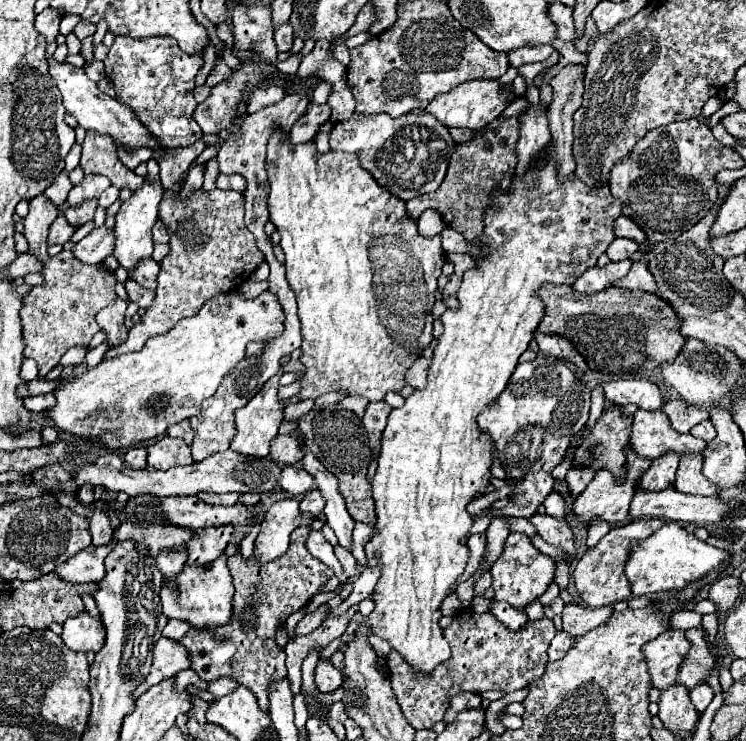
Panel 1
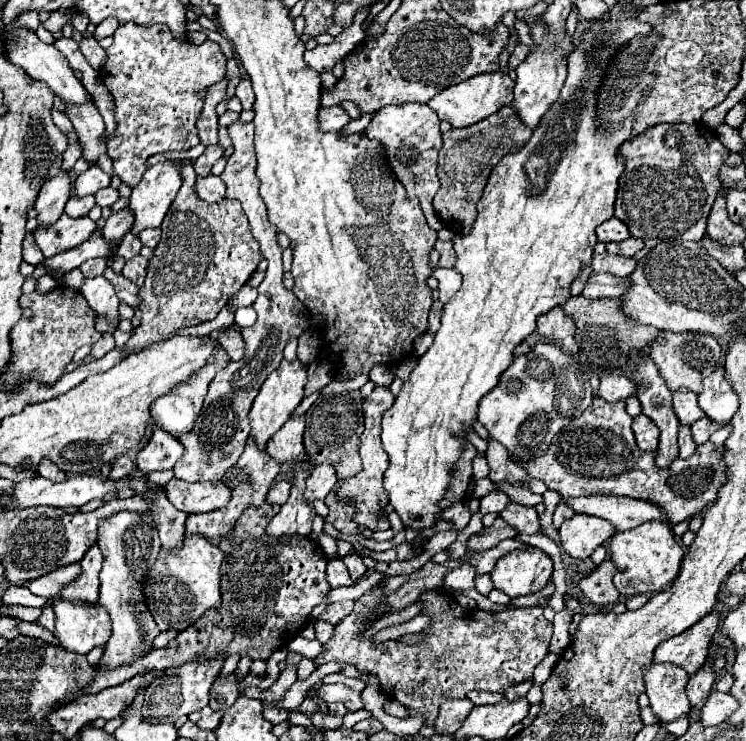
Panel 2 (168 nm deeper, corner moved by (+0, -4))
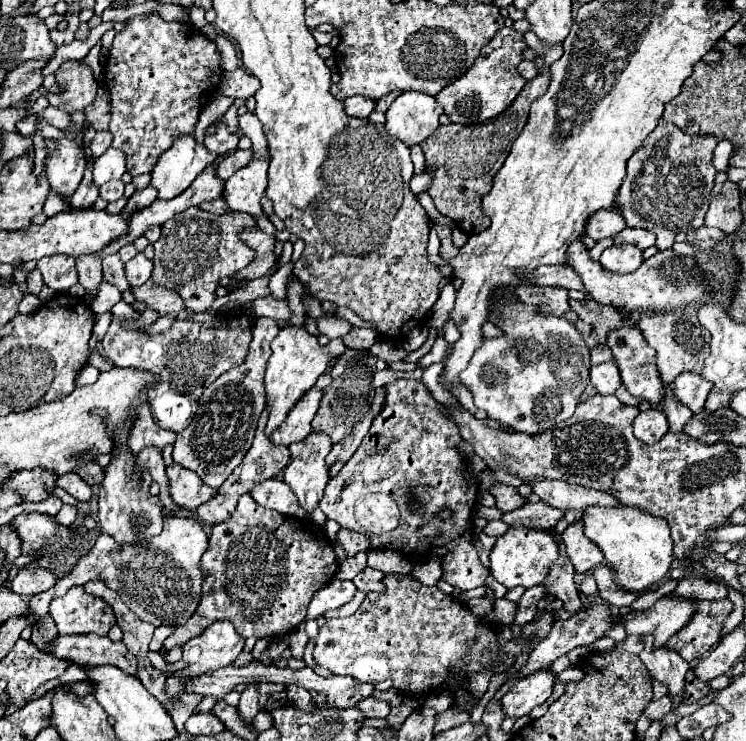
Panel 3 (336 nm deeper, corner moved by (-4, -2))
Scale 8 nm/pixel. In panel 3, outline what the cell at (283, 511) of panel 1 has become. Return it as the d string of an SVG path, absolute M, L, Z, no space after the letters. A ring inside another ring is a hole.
M312 431L304 441L290 445L290 463L284 469L284 483L290 485L300 505L312 513L322 499L330 479L326 455L332 449L332 439L322 431Z

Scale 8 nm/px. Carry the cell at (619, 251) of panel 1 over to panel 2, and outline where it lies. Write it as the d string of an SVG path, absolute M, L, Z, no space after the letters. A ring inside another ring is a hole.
M626 239L620 243L606 243L606 253L608 255L620 255L620 257L634 257L640 249L644 247L644 243L640 239Z

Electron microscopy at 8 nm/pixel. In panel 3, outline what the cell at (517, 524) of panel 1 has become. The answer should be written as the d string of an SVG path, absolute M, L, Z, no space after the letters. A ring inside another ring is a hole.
M538 501L538 503L526 503L510 513L504 513L502 521L506 521L508 525L524 525L524 527L552 531L552 527L564 517L564 513L566 511L546 505L544 501Z

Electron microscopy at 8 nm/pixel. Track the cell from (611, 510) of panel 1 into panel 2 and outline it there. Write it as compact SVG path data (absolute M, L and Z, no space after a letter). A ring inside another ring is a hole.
M576 513L572 519L566 519L560 527L560 541L568 555L576 559L586 559L590 553L606 543L616 533L616 527L600 517L586 513Z

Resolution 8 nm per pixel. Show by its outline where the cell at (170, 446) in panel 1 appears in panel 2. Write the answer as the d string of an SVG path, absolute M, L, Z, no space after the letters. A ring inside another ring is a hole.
M154 429L148 445L138 451L136 465L144 475L150 471L166 471L172 469L182 455L184 445L176 437L162 429Z

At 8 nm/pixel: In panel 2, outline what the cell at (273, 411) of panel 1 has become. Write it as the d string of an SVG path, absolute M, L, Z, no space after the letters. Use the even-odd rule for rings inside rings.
M298 359L292 361L292 363L282 361L280 367L276 371L272 371L272 375L264 381L264 385L260 387L260 393L254 399L254 405L248 413L248 417L250 417L250 437L256 441L258 449L264 451L270 437L290 419L292 411L300 405L300 401L304 397L304 385L306 385L306 367Z

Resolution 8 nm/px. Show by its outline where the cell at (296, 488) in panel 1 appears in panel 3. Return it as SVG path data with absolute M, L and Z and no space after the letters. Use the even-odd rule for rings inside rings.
M268 479L258 483L250 495L254 501L266 509L274 509L282 515L294 515L294 517L308 517L308 513L298 505L298 499L294 497L292 489L286 487L282 479Z

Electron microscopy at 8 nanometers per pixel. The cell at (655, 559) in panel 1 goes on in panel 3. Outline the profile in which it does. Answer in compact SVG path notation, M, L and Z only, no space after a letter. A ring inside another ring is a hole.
M598 507L584 509L584 535L594 541L614 569L616 583L632 593L644 593L668 573L672 563L670 527L662 517L654 517L636 507Z

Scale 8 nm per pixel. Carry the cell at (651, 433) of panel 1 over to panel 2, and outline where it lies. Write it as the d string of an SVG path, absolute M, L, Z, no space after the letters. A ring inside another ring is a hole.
M644 413L636 415L634 423L632 423L632 429L634 429L634 435L636 435L638 449L642 449L642 451L656 451L660 429L656 427L656 423L650 417L646 417Z

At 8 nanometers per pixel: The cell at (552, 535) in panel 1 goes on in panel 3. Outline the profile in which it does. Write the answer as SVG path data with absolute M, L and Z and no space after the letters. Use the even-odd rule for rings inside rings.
M498 483L498 485L492 485L492 487L488 487L486 489L490 495L494 495L494 499L496 499L496 507L500 509L500 511L514 511L514 509L518 509L518 507L522 507L524 505L524 499L518 495L518 491L514 489L514 487L510 487L510 485L502 485L502 483Z

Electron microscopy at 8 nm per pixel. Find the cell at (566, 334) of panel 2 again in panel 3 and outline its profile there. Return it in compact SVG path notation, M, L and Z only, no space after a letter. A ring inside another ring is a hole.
M518 285L516 295L524 303L538 305L540 313L556 315L570 319L570 323L576 321L574 311L568 307L568 289L562 287L540 287L540 285Z

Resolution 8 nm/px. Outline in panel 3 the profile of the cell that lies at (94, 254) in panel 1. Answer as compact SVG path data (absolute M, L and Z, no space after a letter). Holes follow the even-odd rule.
M148 185L148 187L144 187L144 189L138 189L138 191L128 199L128 205L124 207L122 217L130 217L132 211L138 211L138 209L154 203L154 201L156 201L156 195L158 195L158 191L156 191L152 185Z

